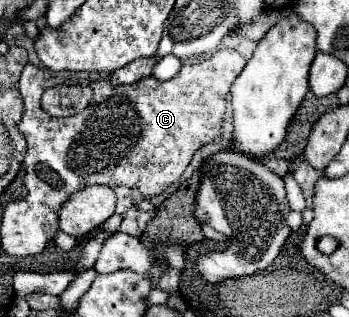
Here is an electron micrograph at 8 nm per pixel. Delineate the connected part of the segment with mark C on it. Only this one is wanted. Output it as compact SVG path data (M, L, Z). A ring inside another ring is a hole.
M219 50L211 58L183 64L171 80L147 76L129 86L111 86L109 78L63 80L27 64L19 80L19 92L25 102L25 114L19 124L27 140L25 184L31 206L47 222L39 224L39 232L23 232L23 256L39 254L47 246L59 230L59 206L69 194L89 184L137 188L145 198L151 198L179 182L193 154L221 134L225 98L243 66L245 58L239 52ZM57 84L87 84L93 88L93 102L77 116L53 118L39 102L41 94Z

